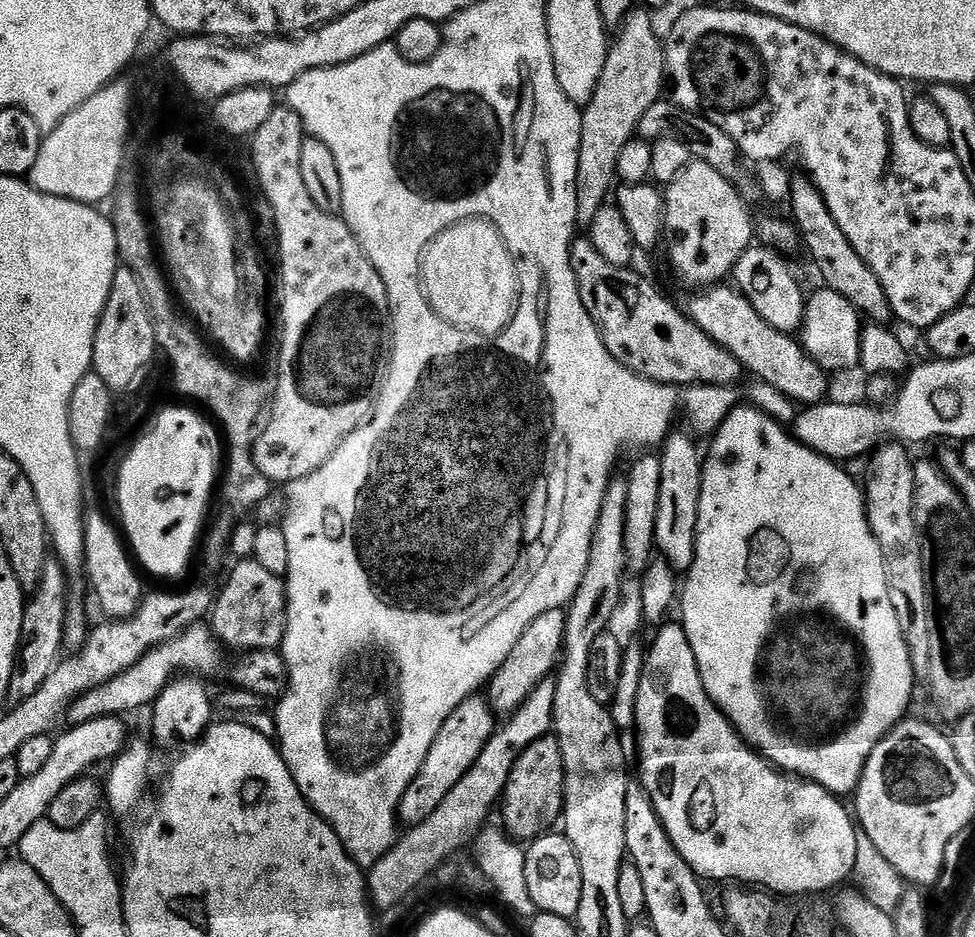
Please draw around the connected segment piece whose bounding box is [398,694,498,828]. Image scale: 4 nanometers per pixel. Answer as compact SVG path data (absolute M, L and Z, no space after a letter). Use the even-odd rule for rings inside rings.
M477 694L469 696L462 702L462 706L458 706L458 710L454 710L454 714L450 714L450 718L446 718L446 722L442 722L442 730L438 730L434 746L430 746L430 754L426 754L422 770L418 770L414 782L410 782L406 794L402 794L398 813L401 825L408 828L418 826L426 822L426 818L430 818L434 810L438 810L442 798L446 798L446 794L450 794L450 790L454 790L454 786L462 782L470 766L478 762L486 742L498 727L498 720L495 718L497 719L491 703L483 695Z

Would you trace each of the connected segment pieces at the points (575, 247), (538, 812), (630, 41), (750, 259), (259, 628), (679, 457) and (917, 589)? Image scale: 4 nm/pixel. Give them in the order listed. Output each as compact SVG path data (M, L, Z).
M573 239L570 266L582 294L582 306L586 306L590 318L594 318L594 326L598 326L606 350L610 350L610 354L614 354L614 358L635 376L673 386L730 386L739 385L745 379L742 362L738 362L734 354L715 344L646 277L632 272L631 267L606 262L606 258L594 250L591 240Z
M555 735L538 738L538 742L526 746L522 758L514 762L508 788L502 797L503 808L502 827L517 842L534 841L557 827L564 814L564 767L562 746L558 746Z
M637 6L629 12L611 41L606 66L602 66L602 78L598 78L598 90L594 90L594 98L590 98L590 102L582 109L582 142L578 150L576 179L576 222L584 230L594 222L600 207L609 203L618 184L618 158L626 142L637 135L646 110L650 110L654 102L662 99L663 92L660 91L666 88L664 44L661 33L660 36L656 33L656 24L651 15L653 13L644 6Z
M767 246L747 248L742 258L738 258L731 279L735 287L748 299L750 306L754 306L754 310L758 310L758 314L762 314L762 318L770 322L770 326L774 326L774 330L796 334L804 325L806 292L800 289L795 274L788 269L788 264L783 259L787 260L775 248Z
M240 558L235 561L232 573L224 584L224 589L215 597L210 613L210 627L217 640L225 649L236 651L236 654L249 652L270 652L279 649L286 634L286 618L288 617L288 585L278 574L270 574L258 562L251 558Z
M673 430L659 453L662 462L662 490L658 494L658 526L654 548L677 574L687 574L697 556L696 527L704 473L701 449L700 452L696 449L695 442L691 440L693 437L685 432Z
M899 442L881 444L875 449L867 461L868 477L862 480L862 491L866 497L868 525L882 550L890 602L894 606L894 614L898 614L898 626L902 626L902 638L906 638L916 679L924 682L930 670L930 622L926 604L926 578L922 570L920 527L914 518L916 465L914 456L908 452L911 451Z

